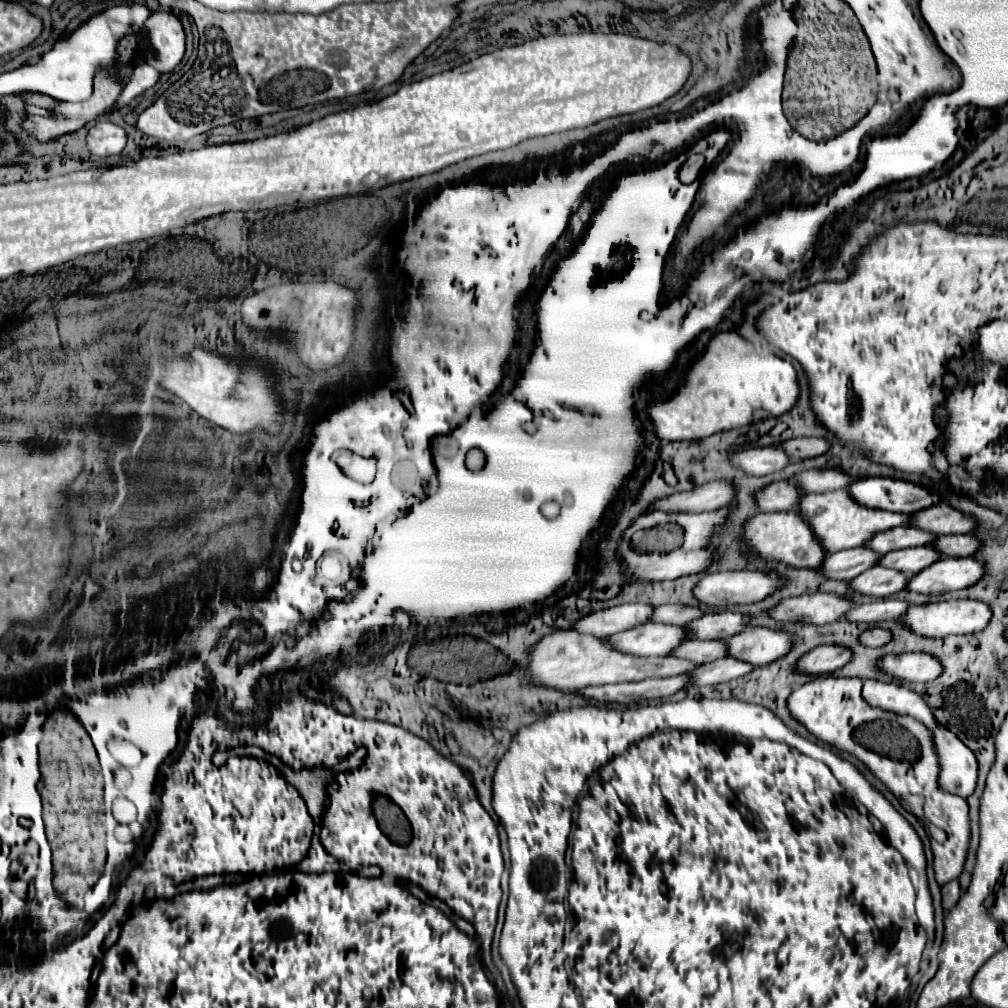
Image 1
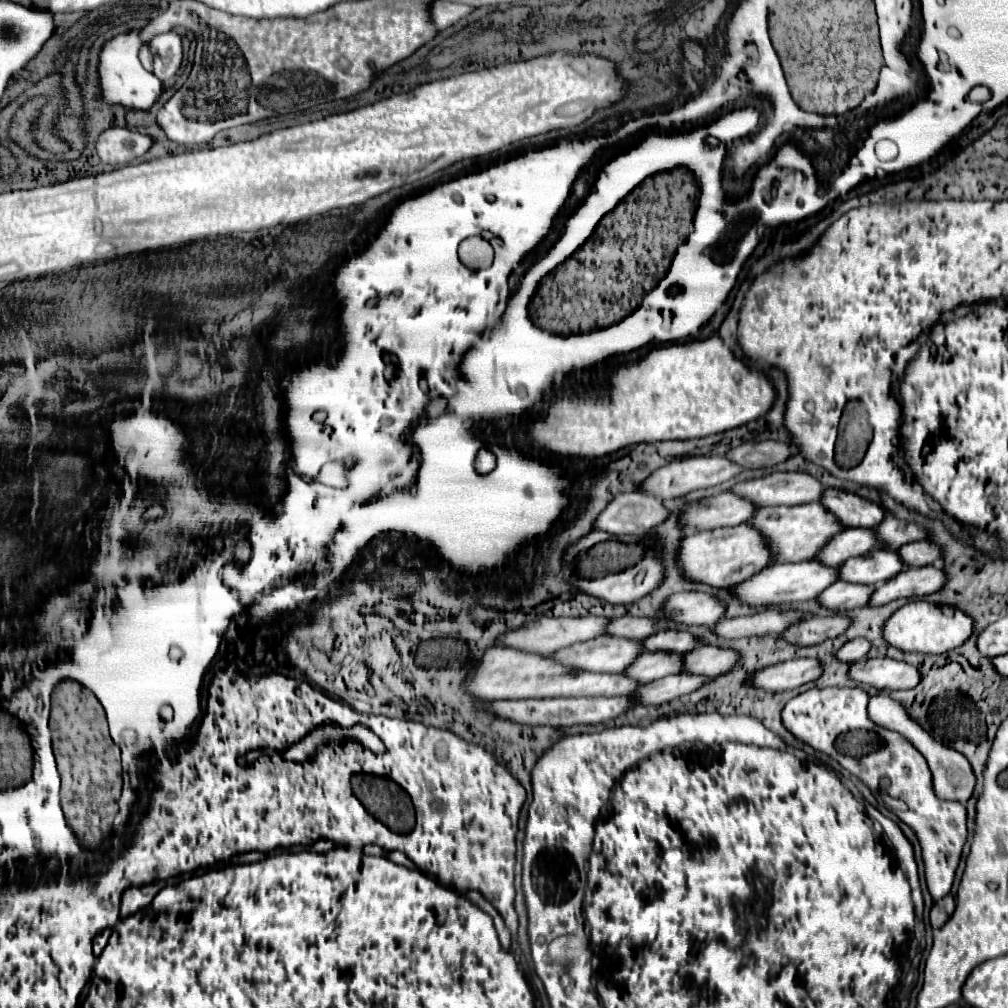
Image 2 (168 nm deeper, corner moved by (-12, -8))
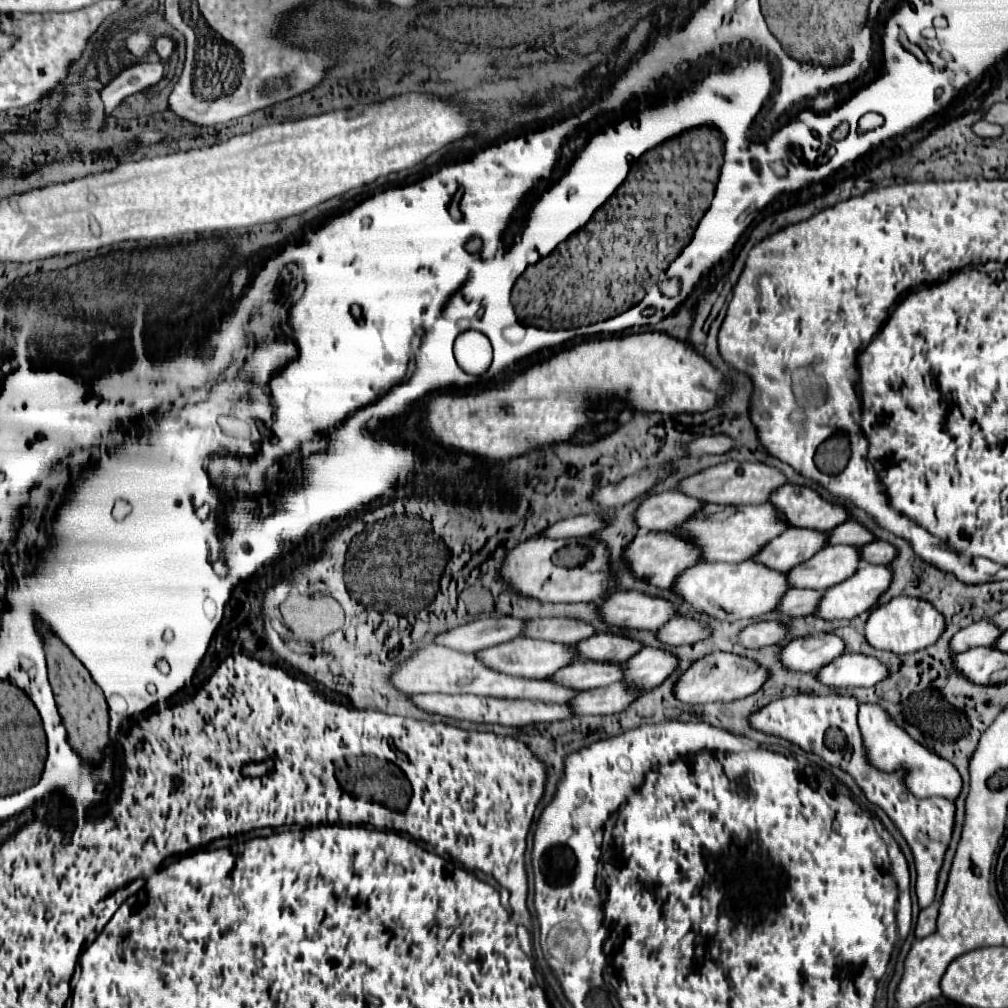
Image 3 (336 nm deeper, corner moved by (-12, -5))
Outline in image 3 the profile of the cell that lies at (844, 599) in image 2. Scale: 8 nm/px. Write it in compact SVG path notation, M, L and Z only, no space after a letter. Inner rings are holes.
M792 589L792 593L788 593L788 597L784 599L784 605L780 605L780 613L790 615L790 617L812 615L816 613L822 597L824 597L824 591Z

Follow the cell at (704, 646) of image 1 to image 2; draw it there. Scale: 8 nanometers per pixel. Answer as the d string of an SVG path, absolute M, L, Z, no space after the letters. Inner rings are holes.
M654 652L654 654L640 656L640 660L636 660L636 664L632 664L632 668L628 668L628 672L622 672L622 674L638 682L654 682L668 674L678 674L680 670L682 670L680 654Z

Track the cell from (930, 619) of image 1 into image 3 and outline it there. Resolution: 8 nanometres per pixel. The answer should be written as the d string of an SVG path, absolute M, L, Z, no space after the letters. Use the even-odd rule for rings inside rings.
M894 597L890 603L874 609L866 621L866 639L876 649L886 649L898 655L916 653L934 645L946 629L942 613L934 609L932 603L918 597Z

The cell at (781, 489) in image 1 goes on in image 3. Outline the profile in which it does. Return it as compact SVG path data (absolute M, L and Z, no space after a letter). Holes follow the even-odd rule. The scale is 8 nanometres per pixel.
M666 491L646 497L636 521L640 531L674 531L686 521L692 521L704 505L704 501L684 495L682 491Z

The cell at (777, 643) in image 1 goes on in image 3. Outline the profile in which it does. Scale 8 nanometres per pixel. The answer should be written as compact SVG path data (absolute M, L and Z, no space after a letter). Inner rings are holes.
M644 647L632 661L624 663L624 667L628 669L628 677L624 679L626 683L640 689L654 689L680 667L680 659L666 649Z

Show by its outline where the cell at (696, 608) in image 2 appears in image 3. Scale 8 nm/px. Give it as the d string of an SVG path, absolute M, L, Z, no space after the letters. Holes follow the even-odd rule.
M618 589L608 601L600 605L604 621L612 625L624 625L630 629L660 629L670 619L678 617L676 605L662 597L652 597L640 591Z

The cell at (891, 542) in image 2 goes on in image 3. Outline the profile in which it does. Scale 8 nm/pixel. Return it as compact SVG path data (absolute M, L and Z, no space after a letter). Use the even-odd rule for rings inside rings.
M846 521L844 525L838 525L836 529L830 531L832 533L832 543L830 545L856 545L856 547L864 547L872 541L876 541L874 533L870 529L866 529L862 523L858 521Z

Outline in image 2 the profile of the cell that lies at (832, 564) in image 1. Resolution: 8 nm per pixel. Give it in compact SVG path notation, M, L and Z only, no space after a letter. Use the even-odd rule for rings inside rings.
M814 560L796 562L796 564L770 564L768 568L762 568L760 572L756 572L756 576L730 586L730 594L736 596L742 604L748 604L754 608L762 608L762 606L770 608L770 606L784 606L784 604L814 600L828 584L834 584L836 580L838 580L836 568L822 566Z

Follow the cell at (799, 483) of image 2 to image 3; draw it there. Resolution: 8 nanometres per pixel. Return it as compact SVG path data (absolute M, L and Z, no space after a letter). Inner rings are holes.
M728 461L720 463L712 469L706 469L694 477L688 477L680 483L680 491L688 493L692 497L700 497L702 501L710 503L740 503L740 505L758 505L758 503L768 503L772 493L786 485L788 479L786 475L770 465L764 463L738 463L738 461Z

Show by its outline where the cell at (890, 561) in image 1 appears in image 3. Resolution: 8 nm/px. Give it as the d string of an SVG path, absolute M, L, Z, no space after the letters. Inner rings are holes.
M828 545L824 553L808 559L788 573L792 577L792 587L806 589L828 589L850 579L862 565L862 551L854 545Z

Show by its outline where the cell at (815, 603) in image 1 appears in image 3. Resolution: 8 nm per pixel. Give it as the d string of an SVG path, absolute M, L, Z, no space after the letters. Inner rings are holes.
M692 617L672 619L672 621L668 621L668 625L664 625L664 629L658 631L658 637L670 645L698 643L698 641L708 639L710 635L712 635L712 629L706 623L696 621Z

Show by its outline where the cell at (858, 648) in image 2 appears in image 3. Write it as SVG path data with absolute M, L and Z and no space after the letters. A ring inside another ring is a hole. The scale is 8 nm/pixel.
M832 633L794 639L780 651L780 661L792 671L820 671L846 651L846 643Z

